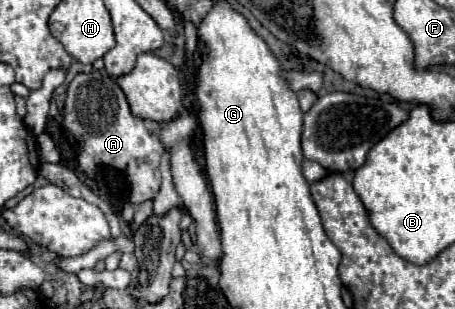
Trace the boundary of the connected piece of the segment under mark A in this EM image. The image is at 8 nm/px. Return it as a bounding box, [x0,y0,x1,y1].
[63,69,164,205]

